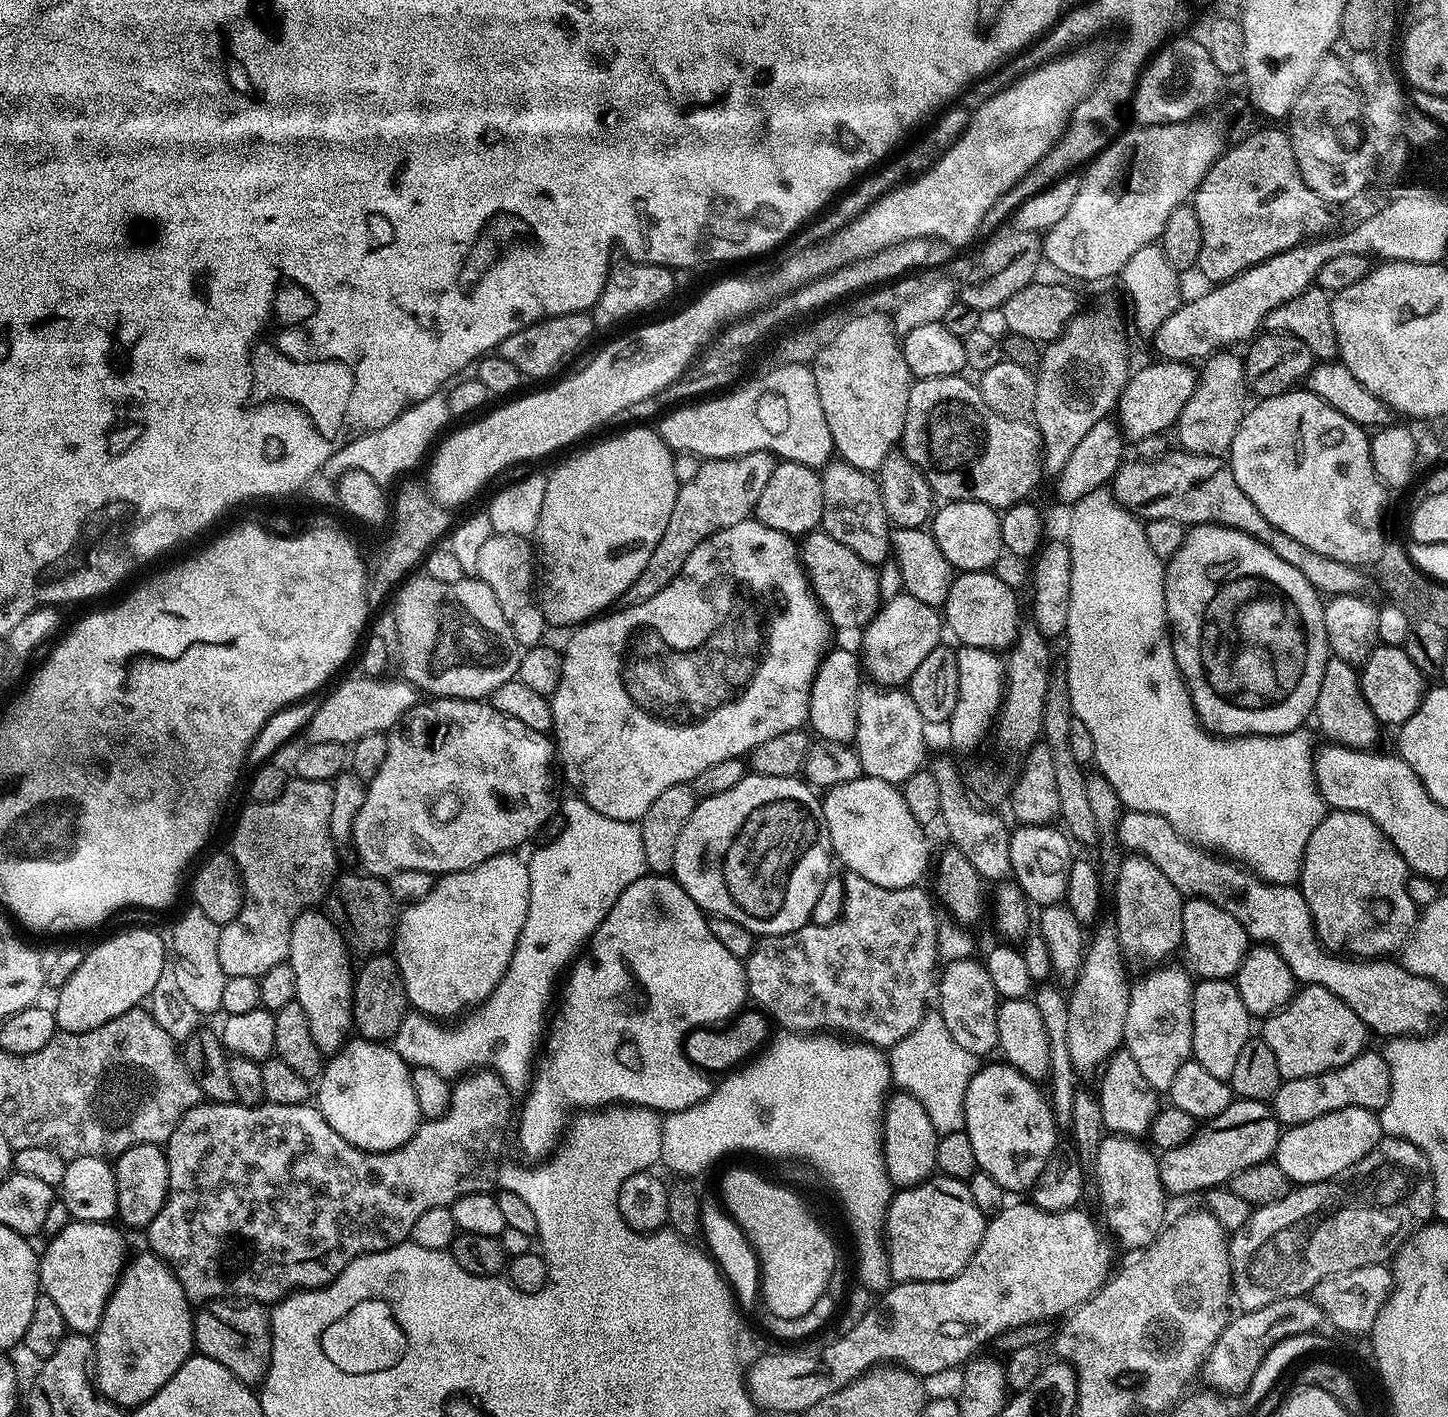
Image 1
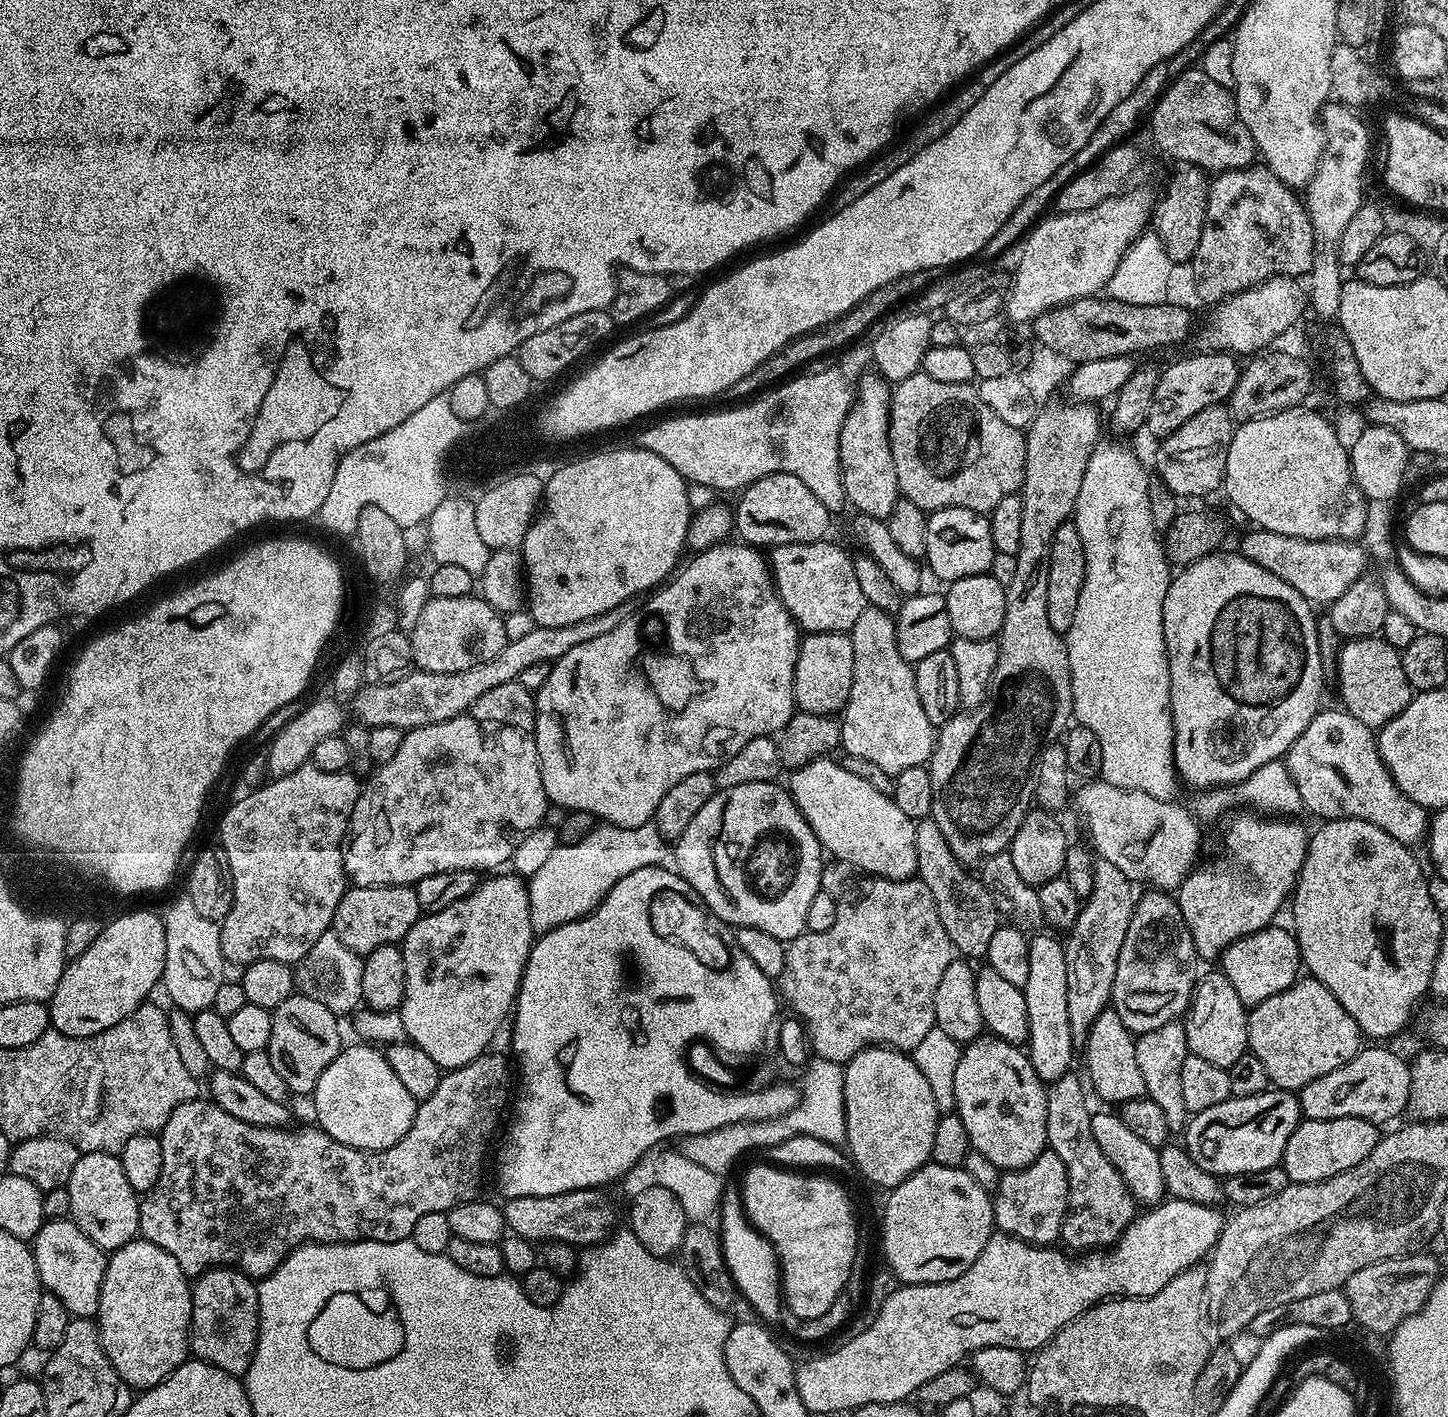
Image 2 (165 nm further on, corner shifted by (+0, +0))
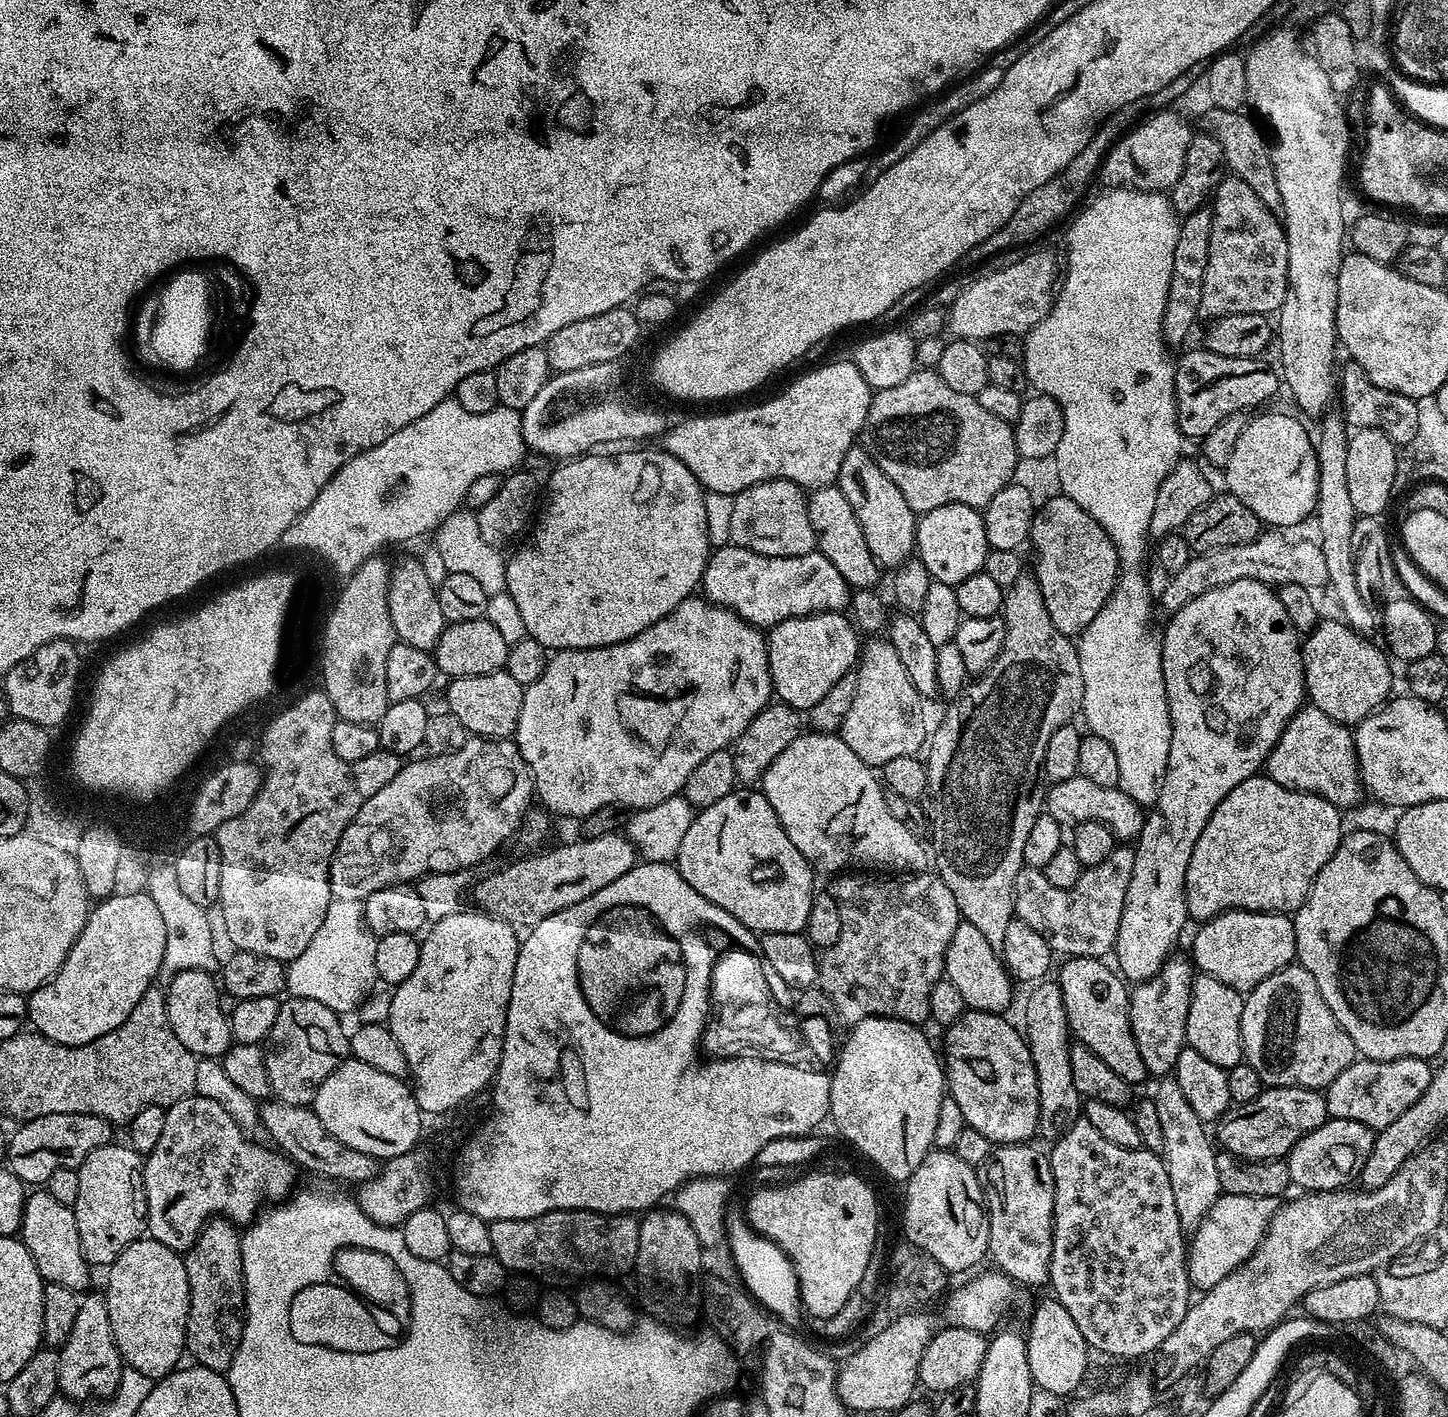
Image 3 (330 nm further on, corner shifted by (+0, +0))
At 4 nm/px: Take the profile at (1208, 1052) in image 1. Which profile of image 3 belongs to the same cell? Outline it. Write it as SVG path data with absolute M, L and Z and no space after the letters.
M1197 975L1192 981L1190 1010L1186 1014L1184 1039L1187 1047L1198 1050L1202 1058L1214 1062L1214 1066L1229 1069L1241 1063L1244 1043L1240 1037L1240 1023L1244 1009L1244 996L1226 982L1218 982L1213 976Z

